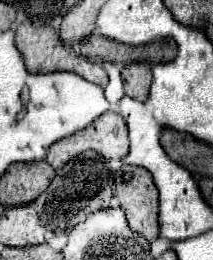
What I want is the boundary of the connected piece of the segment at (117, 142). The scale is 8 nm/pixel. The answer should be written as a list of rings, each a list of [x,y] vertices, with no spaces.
[[[104,112],[82,132],[54,142],[52,152],[48,150],[46,162],[52,168],[60,168],[72,158],[90,150],[106,160],[124,158],[128,154],[128,126],[118,112]]]

